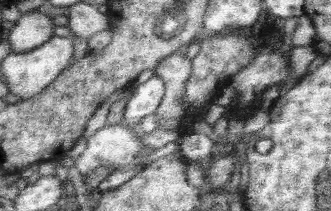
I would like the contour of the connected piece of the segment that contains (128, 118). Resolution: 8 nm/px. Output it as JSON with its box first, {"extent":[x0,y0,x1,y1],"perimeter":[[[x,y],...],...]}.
{"extent":[122,75,165,138],"perimeter":[[[153,75],[146,82],[140,84],[128,95],[128,102],[123,114],[122,123],[133,128],[140,138],[146,138],[138,123],[147,114],[152,114],[159,107],[163,94],[165,93],[165,82],[158,75]]]}

